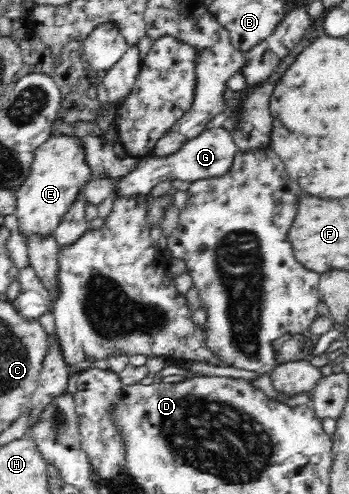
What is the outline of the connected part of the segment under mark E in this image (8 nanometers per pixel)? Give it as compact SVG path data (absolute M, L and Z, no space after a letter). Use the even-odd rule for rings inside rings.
M66 129L60 135L50 136L36 149L31 167L30 177L16 191L19 232L23 238L31 234L54 235L56 225L92 179L83 141L75 135L69 135Z

